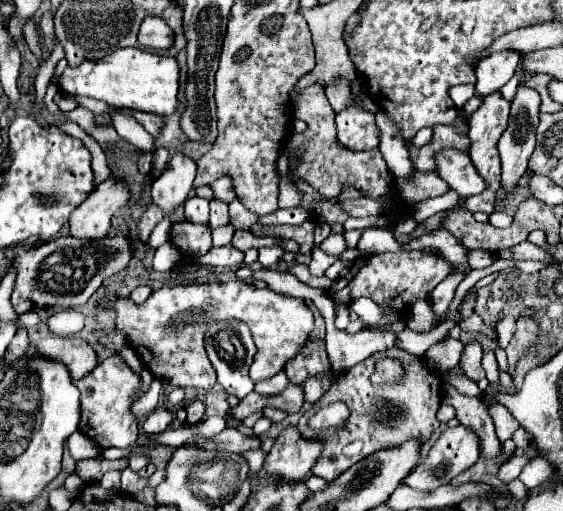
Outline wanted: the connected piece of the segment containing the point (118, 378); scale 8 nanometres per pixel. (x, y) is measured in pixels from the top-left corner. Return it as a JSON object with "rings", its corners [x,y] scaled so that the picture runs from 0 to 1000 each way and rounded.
{"rings":[[[197,695],[179,706],[158,734],[133,750],[144,765],[140,843],[151,847],[179,879],[233,875],[247,843],[247,820],[233,804],[236,789],[243,785],[247,750],[250,738],[215,703],[215,695]]]}

